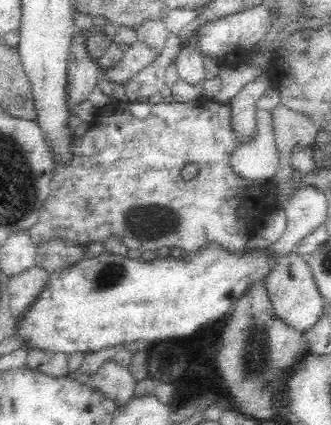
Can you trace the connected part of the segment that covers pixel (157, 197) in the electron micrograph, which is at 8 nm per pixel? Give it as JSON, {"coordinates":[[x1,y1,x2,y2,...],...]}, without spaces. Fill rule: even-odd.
{"coordinates":[[204,97,184,103,163,100,151,105,149,116,139,119,132,115,128,103,112,101,99,108,94,127,74,143,75,161,71,171,55,168,51,195,41,209,39,222,27,229,32,243,38,245,50,238,64,238,72,244,90,244,104,241,110,233,118,233,128,248,141,251,172,245,196,249,209,238,223,241,231,249,243,249,258,223,282,203,275,182,278,181,278,164,272,177,256,181,240,177,230,163,231,155,257,136,257,118,248,133,239,133,231,104,216,103],[190,163,196,165,199,172,194,179,184,179,182,169]]}

